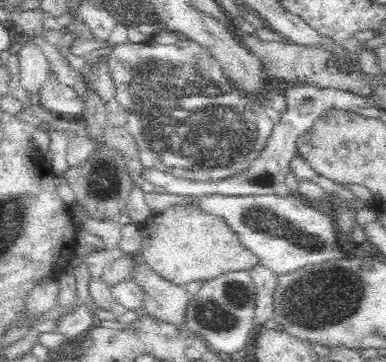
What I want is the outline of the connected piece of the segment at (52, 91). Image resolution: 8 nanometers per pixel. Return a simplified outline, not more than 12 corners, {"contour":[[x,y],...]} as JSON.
{"contour":[[50,76],[38,101],[55,116],[80,120],[87,102]]}

